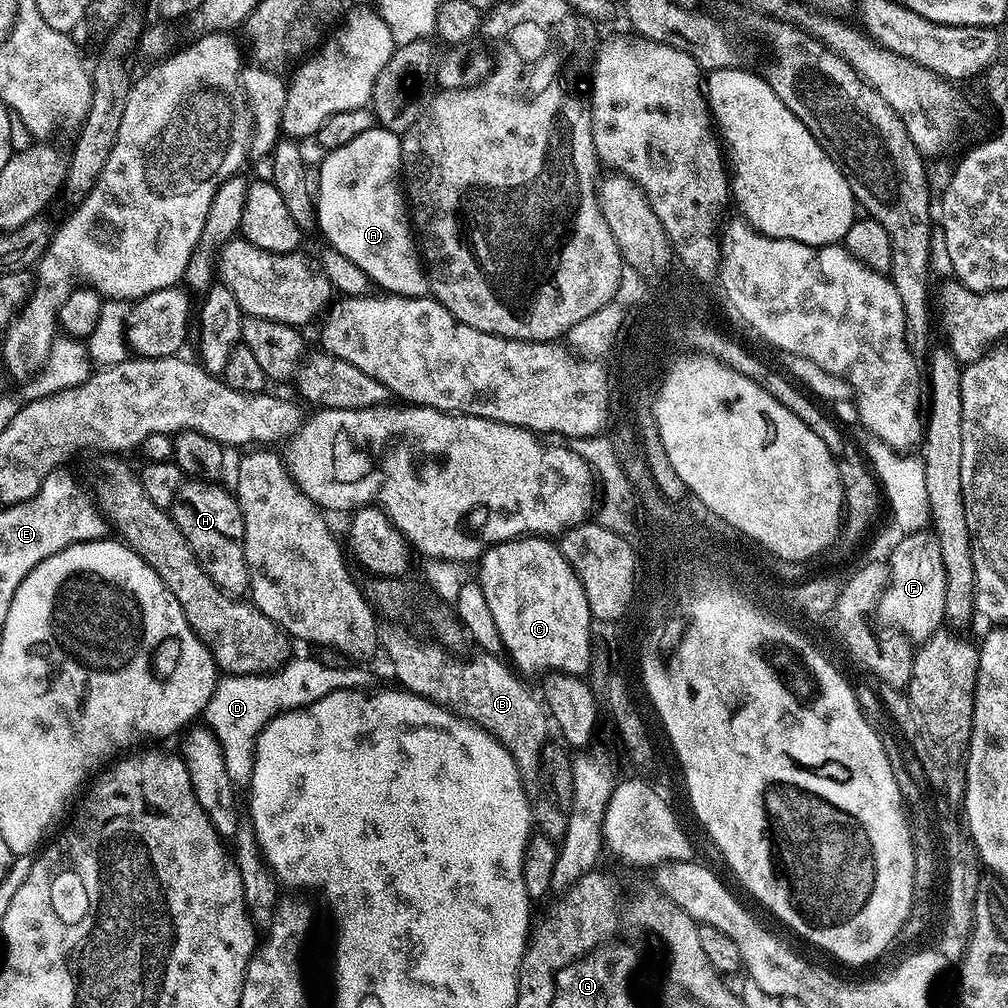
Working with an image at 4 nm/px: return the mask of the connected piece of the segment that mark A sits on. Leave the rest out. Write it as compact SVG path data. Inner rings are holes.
M374 126L370 130L366 130L364 136L353 138L346 146L338 146L333 152L327 153L324 160L319 165L321 174L321 185L318 186L318 192L314 197L314 207L316 210L316 223L319 231L324 231L324 236L334 247L341 252L342 255L348 256L350 262L354 262L358 266L362 266L362 270L366 270L366 274L371 278L373 285L377 289L387 290L394 296L428 296L428 273L422 270L422 256L414 247L414 228L411 223L406 222L406 200L403 195L396 193L396 184L398 188L398 179L401 177L401 169L398 167L398 140L395 135L388 133L384 128Z

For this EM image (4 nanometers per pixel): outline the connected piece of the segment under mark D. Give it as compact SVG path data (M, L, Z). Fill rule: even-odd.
M292 658L273 673L258 676L223 675L204 711L204 718L223 748L226 770L232 783L247 787L253 776L256 738L274 717L283 712L308 707L326 694L344 689L367 691L377 684L373 674L364 668L326 666L312 658Z

